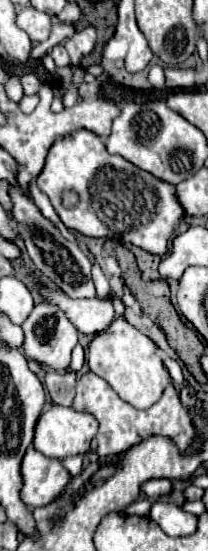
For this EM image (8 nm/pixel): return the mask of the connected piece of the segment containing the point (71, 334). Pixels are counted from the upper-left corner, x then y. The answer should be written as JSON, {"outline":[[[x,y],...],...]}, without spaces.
{"outline":[[[44,301],[40,305],[36,305],[34,311],[30,313],[30,317],[22,323],[22,331],[24,331],[22,351],[28,359],[48,365],[56,371],[68,371],[70,353],[78,345],[78,331],[76,331],[76,327],[72,327],[72,323],[66,319],[66,315],[58,307],[44,303]]]}

